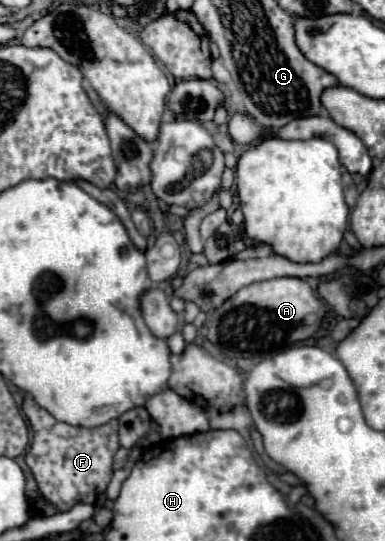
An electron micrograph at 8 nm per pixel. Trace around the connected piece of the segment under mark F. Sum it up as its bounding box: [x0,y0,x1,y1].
[22,396,120,512]

